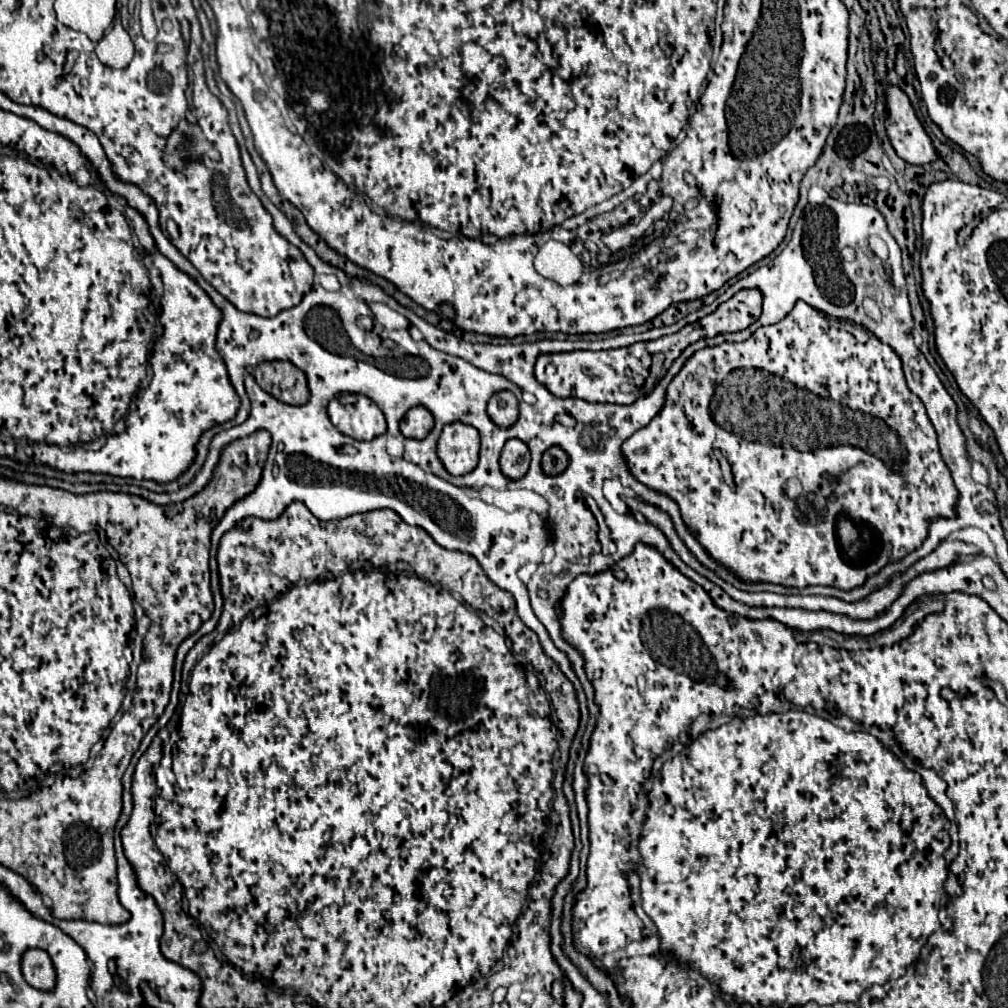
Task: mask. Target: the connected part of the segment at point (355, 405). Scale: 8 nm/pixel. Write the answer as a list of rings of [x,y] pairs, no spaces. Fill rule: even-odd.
[[[341,393],[327,405],[331,423],[343,433],[359,441],[371,441],[387,431],[381,409],[365,395]]]

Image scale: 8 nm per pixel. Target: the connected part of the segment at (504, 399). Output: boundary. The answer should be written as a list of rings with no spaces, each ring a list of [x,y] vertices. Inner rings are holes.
[[[499,391],[489,399],[487,413],[489,413],[489,417],[491,417],[491,421],[495,425],[499,425],[501,429],[507,429],[519,417],[519,401],[517,401],[517,397],[513,393]]]

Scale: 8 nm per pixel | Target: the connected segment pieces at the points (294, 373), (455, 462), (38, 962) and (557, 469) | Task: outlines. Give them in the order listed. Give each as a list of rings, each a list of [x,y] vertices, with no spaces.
[[[267,361],[255,369],[255,379],[263,391],[287,405],[305,405],[309,401],[307,377],[289,361]]]
[[[465,423],[445,425],[437,455],[451,475],[459,477],[471,473],[479,461],[479,431]]]
[[[29,949],[23,955],[23,975],[25,981],[39,989],[39,991],[51,991],[55,987],[55,967],[51,963],[51,957],[43,949]]]
[[[549,447],[545,453],[543,453],[543,459],[541,459],[541,469],[545,475],[559,475],[567,469],[567,453],[559,447]]]

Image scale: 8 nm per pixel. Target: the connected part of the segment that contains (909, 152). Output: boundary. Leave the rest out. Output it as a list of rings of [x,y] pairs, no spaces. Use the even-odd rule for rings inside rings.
[[[899,87],[887,89],[887,135],[897,155],[911,165],[929,165],[939,153],[915,115],[909,97]]]

